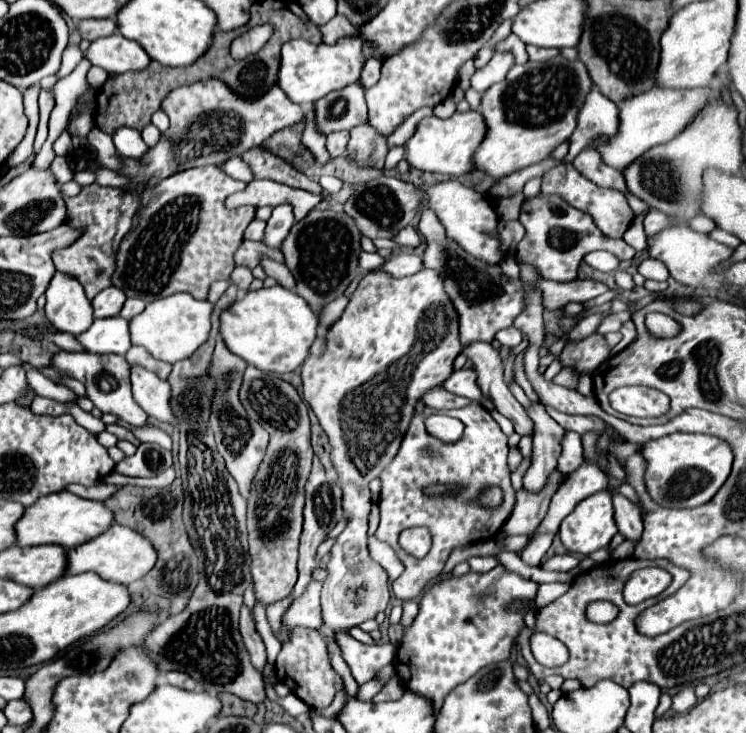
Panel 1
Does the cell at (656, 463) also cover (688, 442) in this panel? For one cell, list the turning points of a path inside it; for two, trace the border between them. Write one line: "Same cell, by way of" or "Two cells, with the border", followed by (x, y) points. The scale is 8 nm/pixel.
Same cell, by way of (674, 450)

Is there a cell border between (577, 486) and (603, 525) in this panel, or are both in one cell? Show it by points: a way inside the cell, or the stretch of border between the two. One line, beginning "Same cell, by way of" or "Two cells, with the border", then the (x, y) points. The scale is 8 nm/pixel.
Two cells, with the border (558, 533), (563, 519), (566, 519), (567, 515), (570, 515), (580, 502), (583, 502), (583, 499), (599, 494), (599, 491), (611, 491)

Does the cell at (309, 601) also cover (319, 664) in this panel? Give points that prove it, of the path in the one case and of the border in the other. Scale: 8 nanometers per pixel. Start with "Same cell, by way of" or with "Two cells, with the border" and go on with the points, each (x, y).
Two cells, with the border (282, 644), (289, 642), (291, 633), (297, 627), (308, 627), (308, 629), (313, 629), (314, 631), (317, 631)

